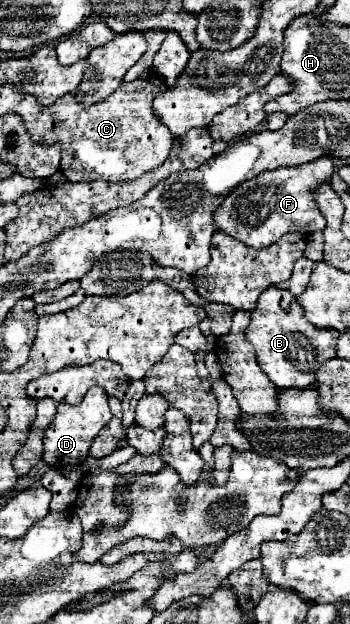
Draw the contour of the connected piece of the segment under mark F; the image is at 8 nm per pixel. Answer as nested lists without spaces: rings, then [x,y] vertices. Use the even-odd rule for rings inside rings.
[[[328,156],[292,168],[262,172],[260,176],[246,180],[244,184],[234,188],[224,198],[224,202],[214,210],[214,228],[230,234],[232,238],[244,242],[250,248],[266,248],[288,232],[300,232],[304,236],[310,236],[316,230],[324,230],[326,220],[314,202],[314,190],[324,180],[330,182],[332,172],[334,162]]]

